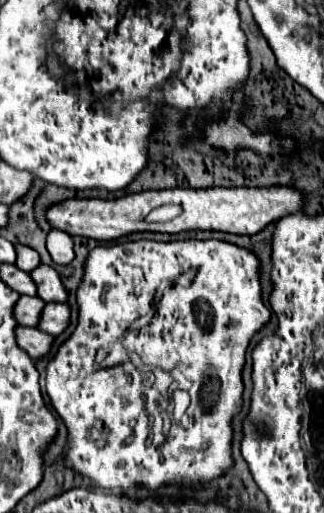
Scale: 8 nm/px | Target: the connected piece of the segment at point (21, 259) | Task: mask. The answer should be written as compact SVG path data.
M16 244L16 266L24 272L32 272L38 264L40 264L40 256L36 250L32 250L30 246L24 246L24 244Z

